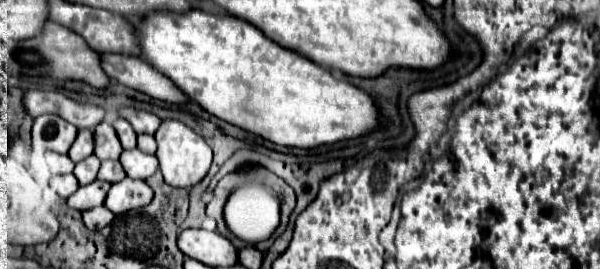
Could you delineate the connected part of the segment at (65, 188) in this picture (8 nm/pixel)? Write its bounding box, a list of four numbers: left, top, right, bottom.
[50,173,78,199]

